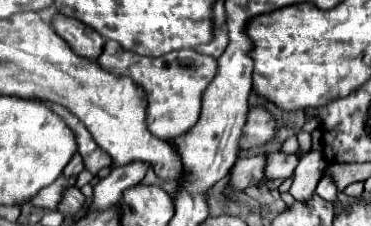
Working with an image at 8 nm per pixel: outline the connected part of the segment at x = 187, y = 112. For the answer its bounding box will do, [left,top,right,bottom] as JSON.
[98,41,218,139]

